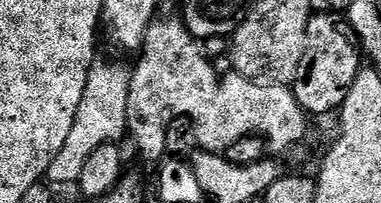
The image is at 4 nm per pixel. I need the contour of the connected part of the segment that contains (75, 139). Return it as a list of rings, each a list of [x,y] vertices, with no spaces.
[[[97,60],[90,68],[90,76],[86,76],[86,92],[82,92],[82,104],[78,104],[78,112],[74,115],[74,128],[70,128],[70,136],[62,144],[62,149],[54,160],[50,160],[47,181],[70,182],[76,184],[82,175],[86,160],[98,148],[112,143],[123,143],[128,134],[128,105],[130,104],[130,80],[133,67],[124,62],[103,62]]]

